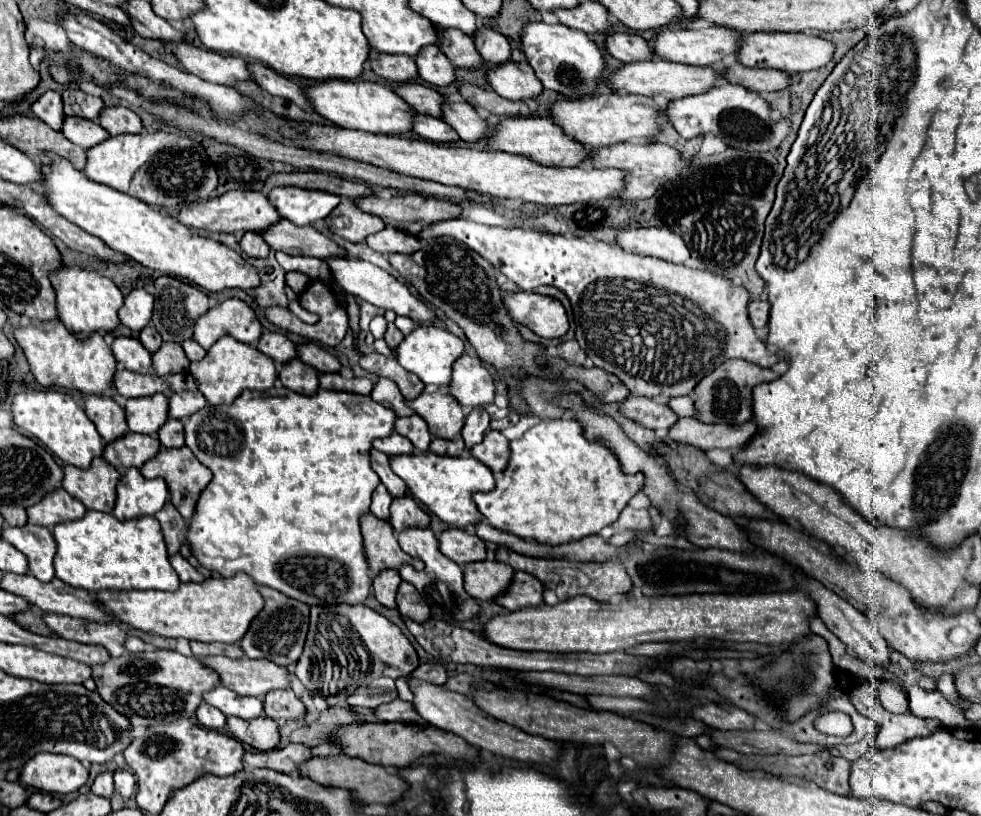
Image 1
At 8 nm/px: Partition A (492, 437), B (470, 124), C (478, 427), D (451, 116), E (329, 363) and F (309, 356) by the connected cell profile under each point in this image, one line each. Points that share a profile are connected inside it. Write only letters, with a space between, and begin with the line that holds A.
A
B D
C
E F

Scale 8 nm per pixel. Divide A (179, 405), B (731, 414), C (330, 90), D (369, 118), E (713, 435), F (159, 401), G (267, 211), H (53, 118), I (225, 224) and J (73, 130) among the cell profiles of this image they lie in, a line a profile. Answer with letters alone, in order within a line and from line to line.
A
B
C D
E
F
G I
H
J

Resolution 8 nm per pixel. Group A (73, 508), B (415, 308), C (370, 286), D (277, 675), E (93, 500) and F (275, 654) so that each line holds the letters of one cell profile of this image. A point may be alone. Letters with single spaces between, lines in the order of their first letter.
A
B C
D
E
F

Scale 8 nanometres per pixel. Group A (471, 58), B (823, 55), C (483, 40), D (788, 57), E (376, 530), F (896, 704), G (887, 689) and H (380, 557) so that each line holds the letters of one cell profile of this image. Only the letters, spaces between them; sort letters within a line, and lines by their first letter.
A
B D
C
E H
F G

